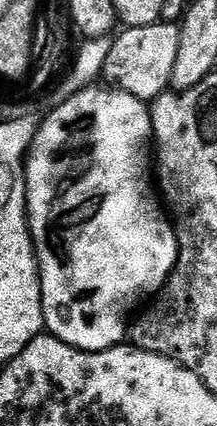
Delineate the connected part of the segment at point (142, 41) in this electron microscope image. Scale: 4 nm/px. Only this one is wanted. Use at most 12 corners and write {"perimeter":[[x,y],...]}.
{"perimeter":[[128,26],[102,73],[141,100],[169,89],[181,27]]}

